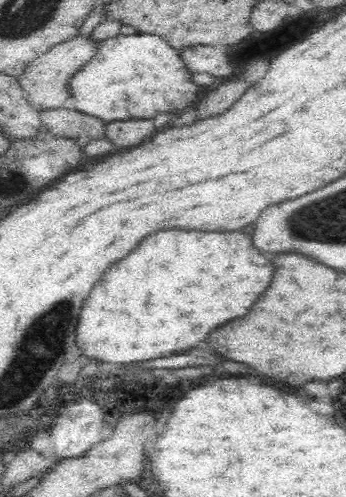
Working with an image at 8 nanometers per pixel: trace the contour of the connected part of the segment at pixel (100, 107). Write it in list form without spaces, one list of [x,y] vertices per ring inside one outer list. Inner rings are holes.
[[[142,32],[133,35],[118,33],[95,45],[93,56],[68,77],[67,92],[75,101],[74,110],[97,117],[105,124],[114,121],[147,120],[156,117],[162,111],[174,109],[174,103],[178,101],[182,91],[190,91],[192,95],[197,92],[198,86],[190,81],[190,74],[190,71],[184,69],[177,50],[170,47],[161,37]]]

